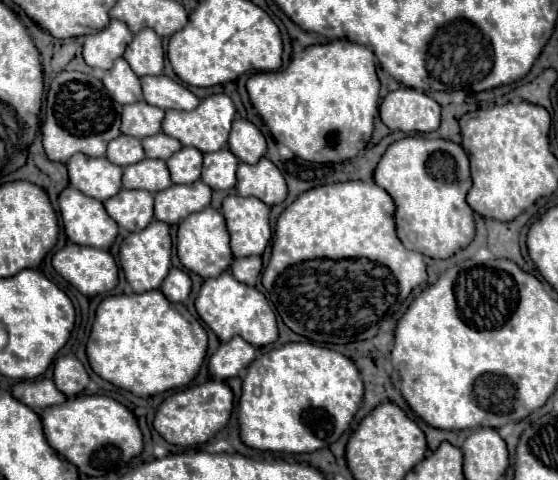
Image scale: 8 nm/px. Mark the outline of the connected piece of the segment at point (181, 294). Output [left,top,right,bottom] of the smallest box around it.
[160,268,192,302]

